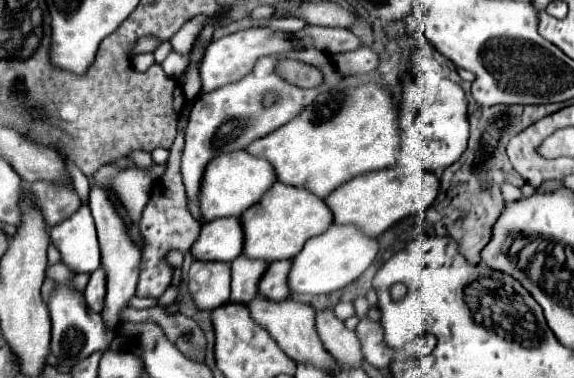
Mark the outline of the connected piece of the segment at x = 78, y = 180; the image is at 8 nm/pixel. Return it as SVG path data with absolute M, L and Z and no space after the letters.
M65 158L65 162L67 162L67 168L71 170L71 176L73 176L73 186L75 186L75 190L77 190L77 194L79 194L79 198L81 198L81 202L83 204L89 204L89 182L87 182L87 176L77 168L77 166L73 166L67 158Z

